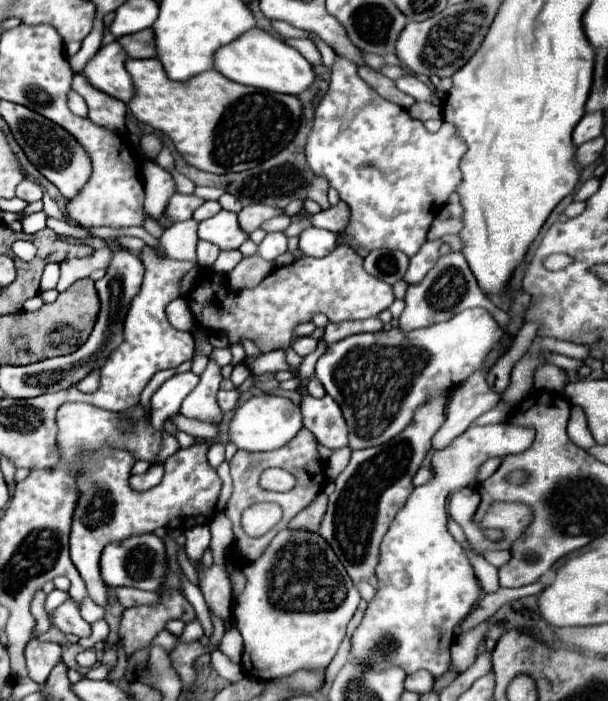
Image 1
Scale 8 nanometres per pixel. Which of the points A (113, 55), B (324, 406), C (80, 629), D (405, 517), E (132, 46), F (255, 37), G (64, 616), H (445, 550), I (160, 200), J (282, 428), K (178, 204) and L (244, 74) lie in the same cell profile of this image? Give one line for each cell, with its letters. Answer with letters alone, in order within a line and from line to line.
A
B
C G
D H
E
F L
I
J
K

